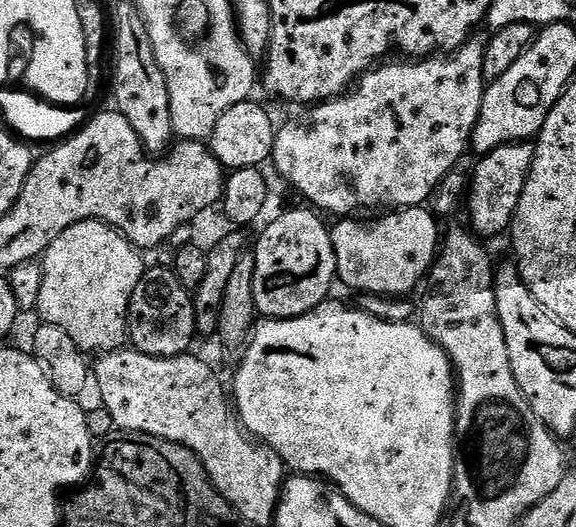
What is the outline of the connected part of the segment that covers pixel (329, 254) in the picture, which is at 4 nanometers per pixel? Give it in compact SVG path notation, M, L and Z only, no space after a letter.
M305 209L290 210L272 219L252 251L254 308L263 319L295 318L306 314L327 301L329 294L326 293L330 285L335 285L338 265L330 230L313 209Z

